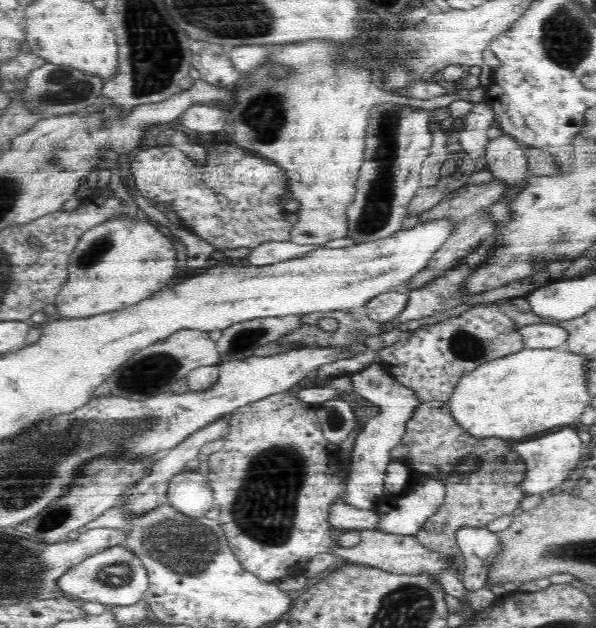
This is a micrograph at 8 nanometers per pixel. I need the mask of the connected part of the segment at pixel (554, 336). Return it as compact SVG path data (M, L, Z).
M546 321L523 326L520 334L524 346L529 349L561 348L569 337L566 329Z

